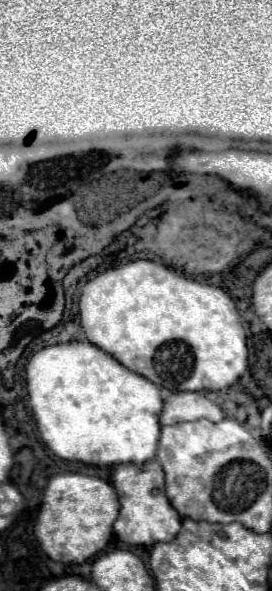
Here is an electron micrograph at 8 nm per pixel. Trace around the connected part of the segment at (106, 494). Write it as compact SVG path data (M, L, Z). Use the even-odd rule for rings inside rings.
M66 472L48 482L34 534L40 548L52 560L62 564L84 564L88 558L106 548L112 538L112 524L116 518L118 496L108 482L86 474Z

